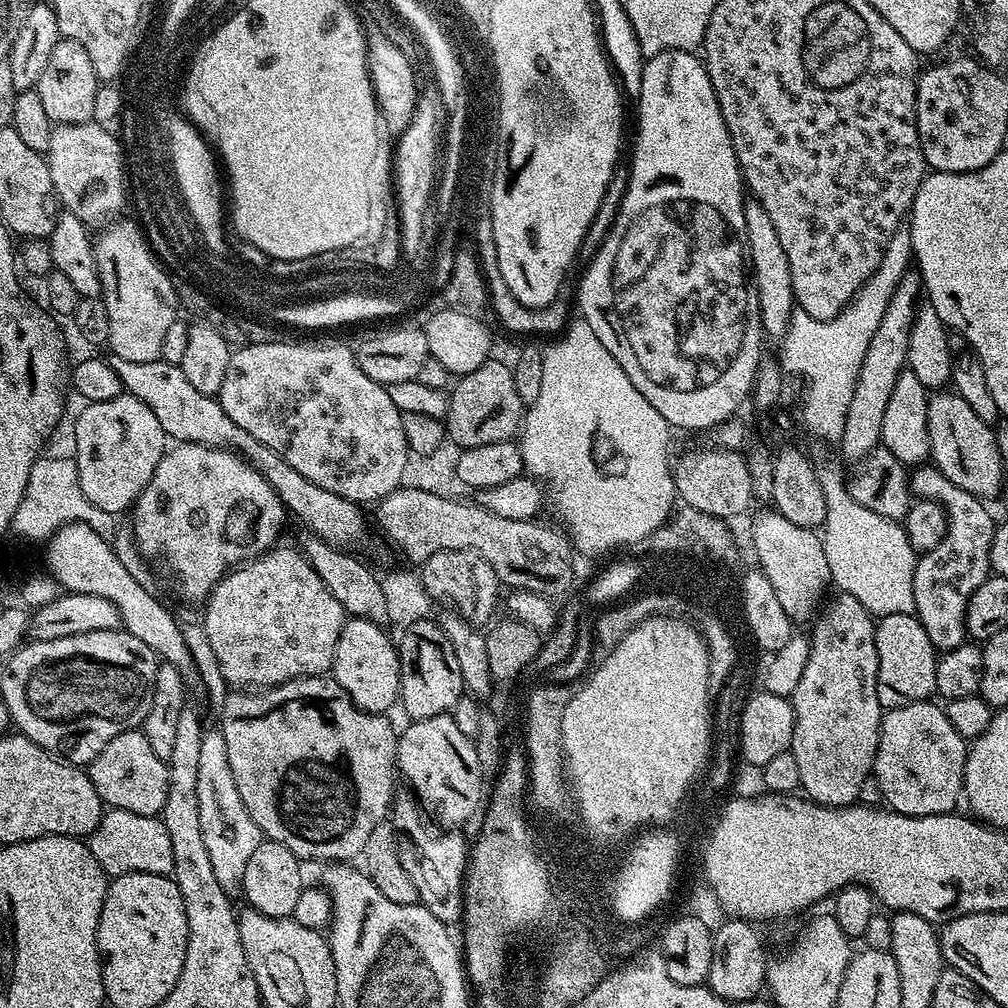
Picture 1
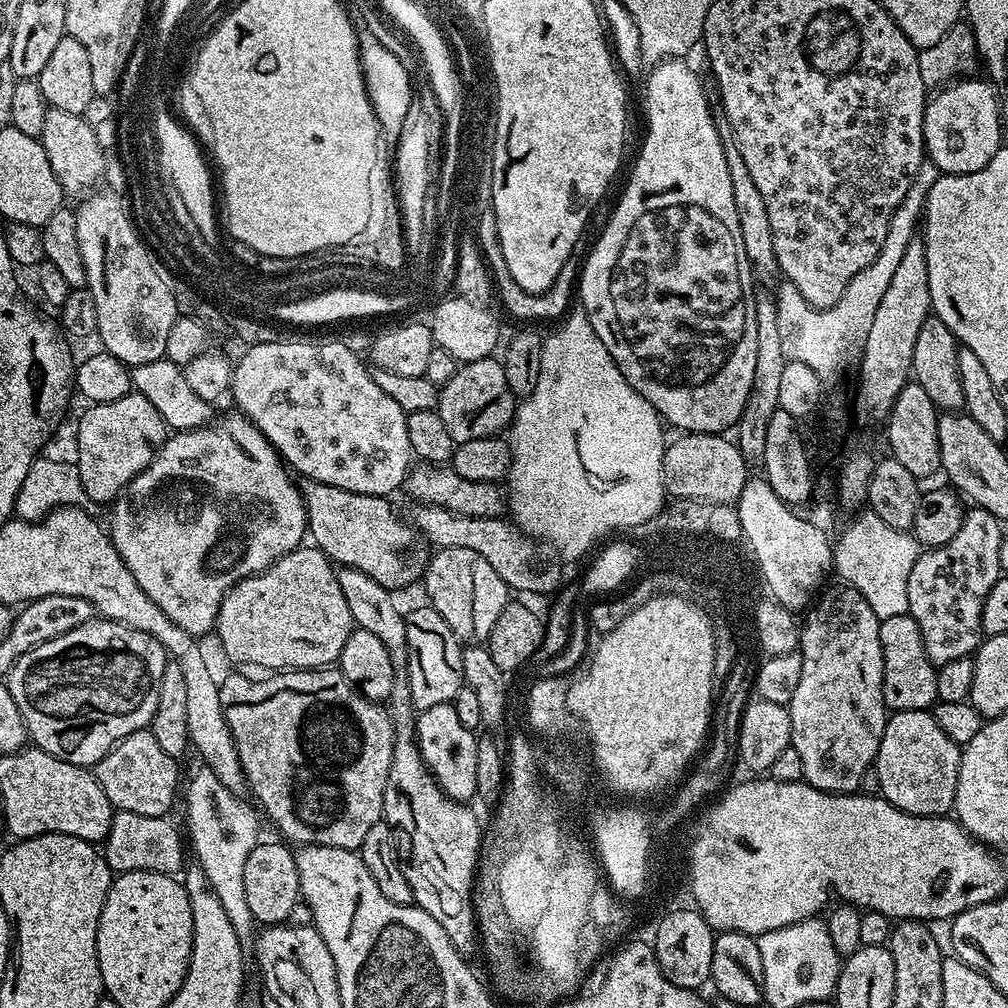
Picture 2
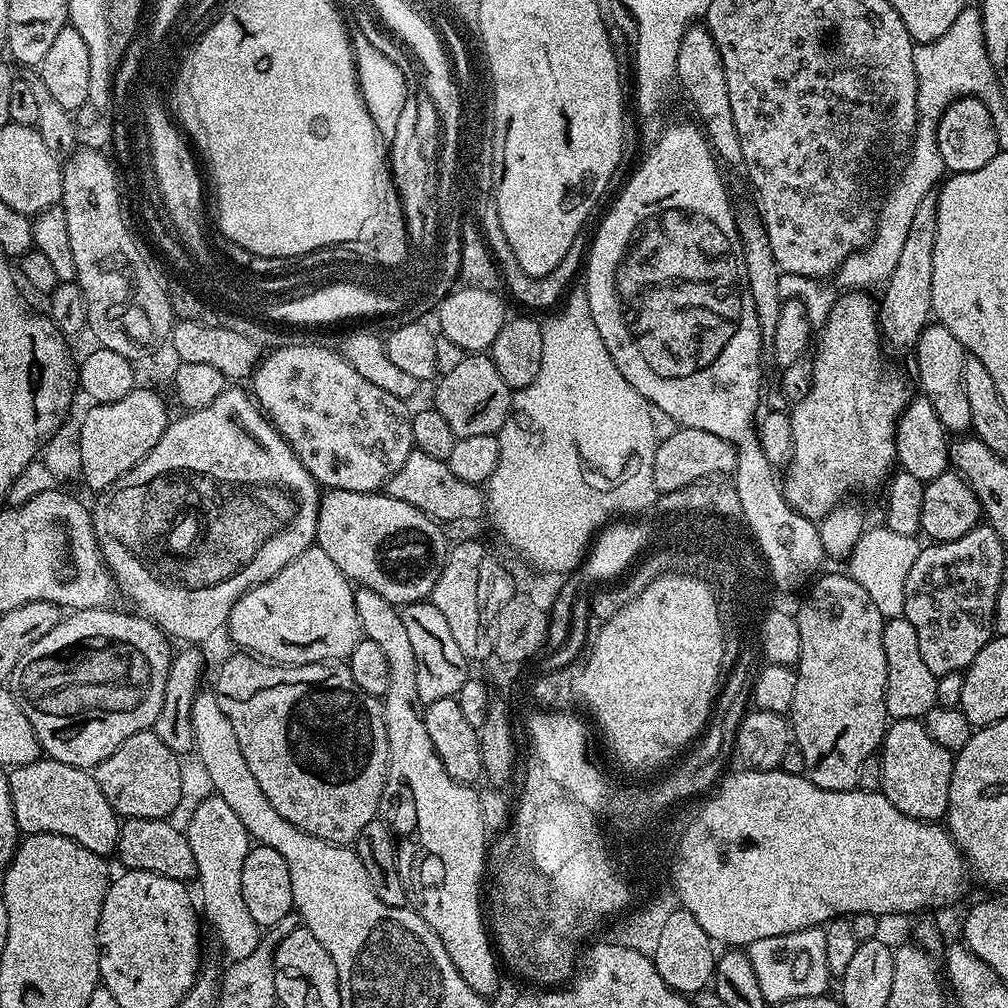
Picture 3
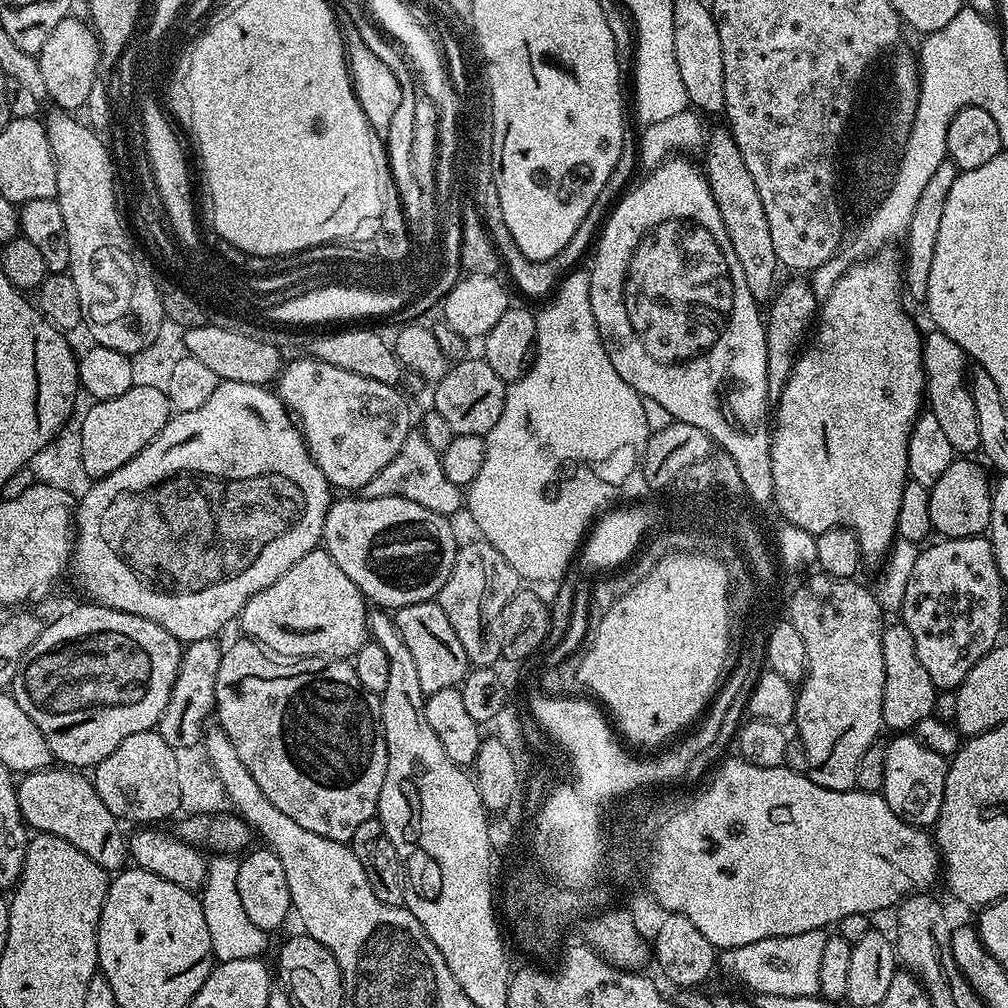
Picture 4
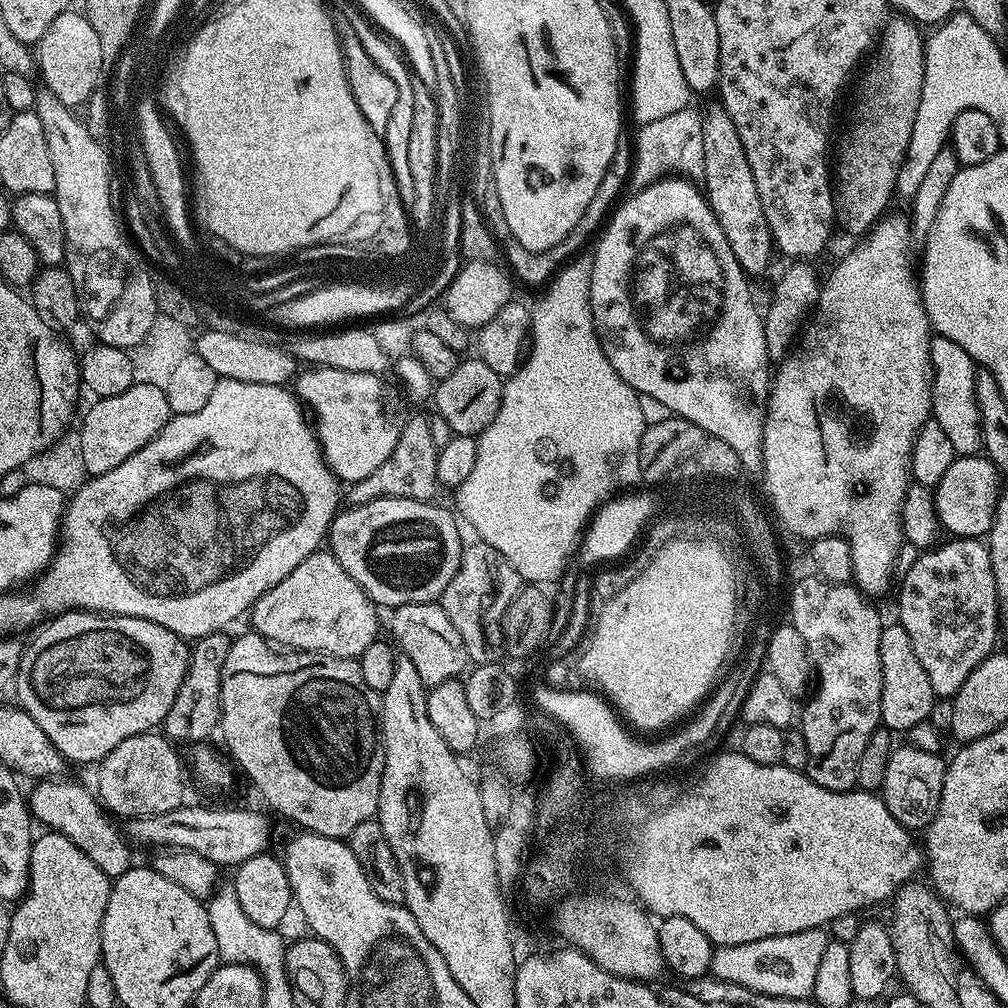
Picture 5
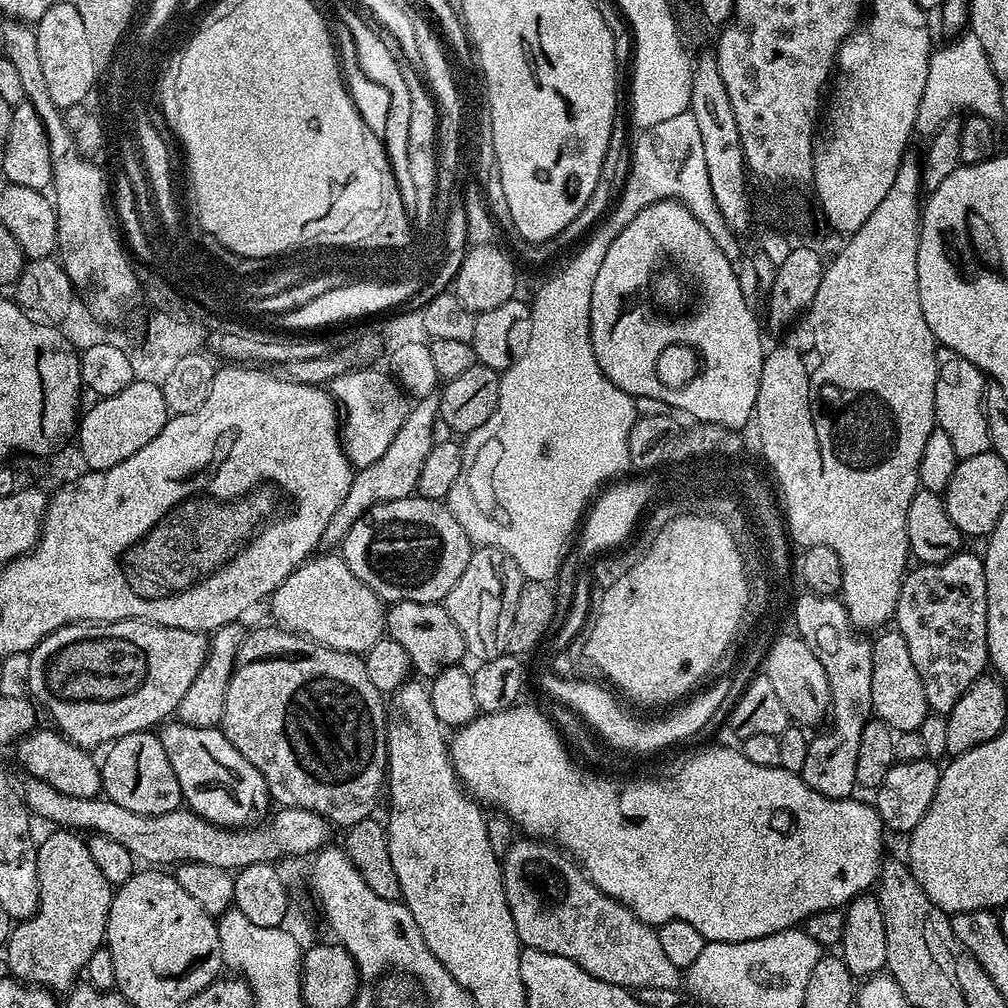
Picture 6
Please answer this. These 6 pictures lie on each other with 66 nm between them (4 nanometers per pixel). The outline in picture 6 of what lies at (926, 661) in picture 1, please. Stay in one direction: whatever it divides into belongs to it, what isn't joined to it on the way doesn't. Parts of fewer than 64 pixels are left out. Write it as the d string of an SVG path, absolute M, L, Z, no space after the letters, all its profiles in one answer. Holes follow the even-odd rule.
M884 630L872 640L874 670L870 674L870 694L875 719L885 723L894 733L919 732L922 722L930 715L926 702L926 690L922 690L922 678L914 670L906 638L898 630Z

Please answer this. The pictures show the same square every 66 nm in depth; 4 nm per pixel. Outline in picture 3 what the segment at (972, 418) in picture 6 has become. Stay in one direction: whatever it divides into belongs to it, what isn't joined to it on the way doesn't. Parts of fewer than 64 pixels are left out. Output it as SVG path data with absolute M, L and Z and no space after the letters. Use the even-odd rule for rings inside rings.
M929 322L922 330L914 349L916 376L920 379L919 391L930 398L930 406L938 414L942 426L950 434L964 434L971 429L970 401L966 399L966 386L962 386L962 366L966 355L962 342L950 334L950 330L939 322Z

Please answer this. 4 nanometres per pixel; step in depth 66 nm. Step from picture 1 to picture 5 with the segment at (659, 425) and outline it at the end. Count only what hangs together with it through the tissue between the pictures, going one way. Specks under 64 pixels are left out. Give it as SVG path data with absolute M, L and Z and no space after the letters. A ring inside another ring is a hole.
M586 254L579 258L568 260L554 276L547 281L544 293L536 300L536 305L531 305L532 334L530 337L530 351L521 364L520 369L512 376L504 380L504 393L498 414L490 426L481 432L477 442L477 457L474 458L474 470L470 470L470 478L462 482L460 488L455 489L456 504L460 507L459 515L464 515L463 523L477 532L483 543L494 546L498 554L502 554L514 566L514 570L520 575L521 581L535 582L540 586L548 586L548 583L559 581L564 569L569 567L568 555L573 555L574 545L578 537L585 531L586 525L592 520L594 513L605 502L613 499L621 490L628 490L641 483L640 463L638 462L638 446L642 442L642 434L646 427L644 412L640 409L641 397L622 378L618 378L618 370L610 366L610 358L600 345L600 339L596 336L596 327L592 317L590 306L590 278L592 277L592 256Z

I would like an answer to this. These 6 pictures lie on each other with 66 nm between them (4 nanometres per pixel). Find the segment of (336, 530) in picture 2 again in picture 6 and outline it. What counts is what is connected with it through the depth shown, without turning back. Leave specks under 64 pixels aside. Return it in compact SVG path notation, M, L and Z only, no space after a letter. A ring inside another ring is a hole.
M413 494L402 498L398 502L386 502L374 506L346 534L342 545L342 555L346 566L354 570L354 578L366 582L370 590L380 597L381 601L389 605L397 604L403 600L438 604L443 602L454 590L454 582L462 578L462 570L466 570L466 562L470 562L474 545L469 540L466 530L454 518L447 503L439 500L428 500L425 496Z

